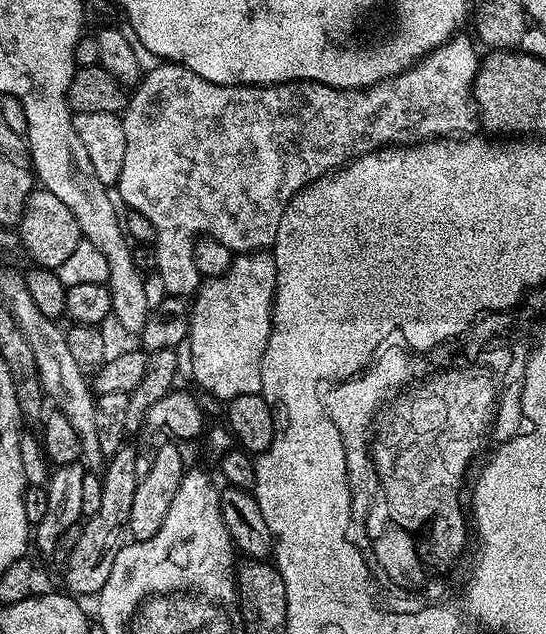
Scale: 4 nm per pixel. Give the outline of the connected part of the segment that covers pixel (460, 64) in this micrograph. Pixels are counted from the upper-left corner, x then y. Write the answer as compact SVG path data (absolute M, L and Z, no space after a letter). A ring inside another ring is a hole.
M457 33L446 40L441 47L436 47L428 55L424 55L411 67L372 87L358 91L339 91L336 87L321 83L269 83L267 85L222 85L214 81L206 81L206 77L198 77L182 63L171 61L157 62L153 71L145 70L139 83L135 84L128 100L128 106L123 112L124 132L126 133L126 157L122 160L122 173L118 184L118 199L127 210L142 213L142 217L150 220L156 230L156 265L154 271L161 275L166 291L172 297L192 297L200 289L202 276L195 267L196 244L201 237L207 237L220 242L233 253L249 251L268 251L276 236L280 234L282 213L286 213L286 205L295 197L298 191L304 190L306 184L315 183L325 175L339 171L346 163L351 163L358 155L378 151L382 147L393 145L411 145L427 143L434 139L446 139L459 136L471 123L477 122L478 116L472 101L472 83L476 79L478 54L472 48L470 40L464 33Z

